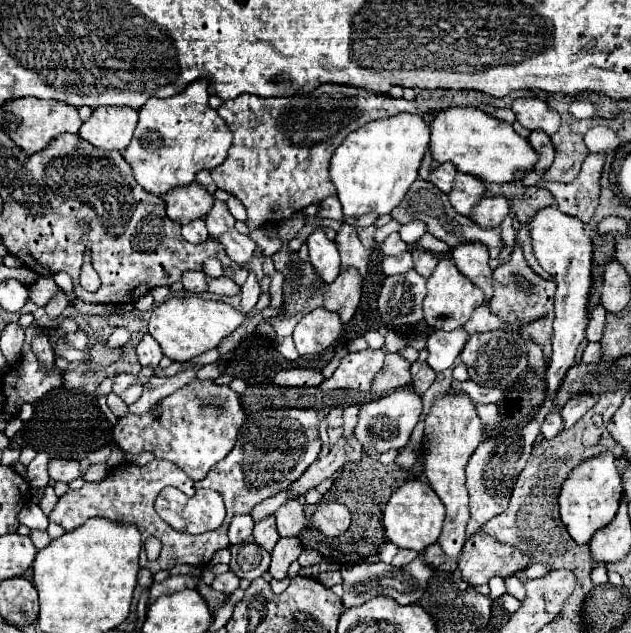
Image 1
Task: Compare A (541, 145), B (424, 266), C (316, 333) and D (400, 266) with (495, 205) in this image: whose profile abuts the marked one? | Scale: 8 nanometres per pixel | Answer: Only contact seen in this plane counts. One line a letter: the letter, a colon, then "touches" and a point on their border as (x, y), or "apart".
A: apart
B: apart
C: apart
D: apart

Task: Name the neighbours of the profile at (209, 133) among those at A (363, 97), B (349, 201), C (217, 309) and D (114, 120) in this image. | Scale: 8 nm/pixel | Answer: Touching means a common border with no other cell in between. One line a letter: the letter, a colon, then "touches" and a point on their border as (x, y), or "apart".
A: touches (232, 138)
B: apart
C: apart
D: touches (133, 132)

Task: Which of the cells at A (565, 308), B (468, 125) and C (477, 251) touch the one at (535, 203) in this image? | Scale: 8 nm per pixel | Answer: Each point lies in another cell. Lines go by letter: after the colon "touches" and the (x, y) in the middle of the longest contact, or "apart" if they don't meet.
A: touches (539, 212)
B: touches (501, 183)
C: apart

